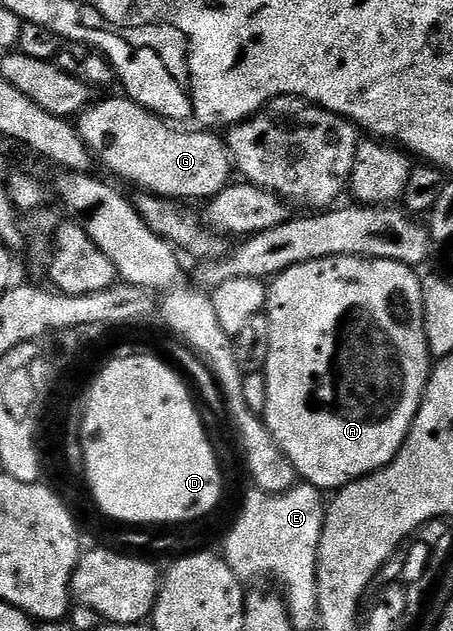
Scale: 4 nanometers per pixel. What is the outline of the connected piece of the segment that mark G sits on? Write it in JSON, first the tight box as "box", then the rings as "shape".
{"box":[76,98,232,202],"shape":[[[121,98],[122,100],[102,100],[90,105],[81,116],[77,117],[76,127],[78,133],[81,134],[83,142],[89,147],[90,151],[99,165],[103,164],[110,172],[115,172],[122,180],[127,180],[130,184],[135,184],[138,190],[151,196],[164,196],[167,200],[175,202],[190,202],[186,200],[203,200],[203,202],[209,201],[218,192],[223,192],[226,189],[226,185],[231,183],[232,180],[232,157],[230,155],[229,148],[226,147],[226,141],[221,135],[215,134],[210,130],[194,130],[198,132],[177,132],[175,125],[169,120],[163,120],[161,116],[155,114],[155,112],[149,112],[144,106],[137,104],[135,100],[129,98]]]}

